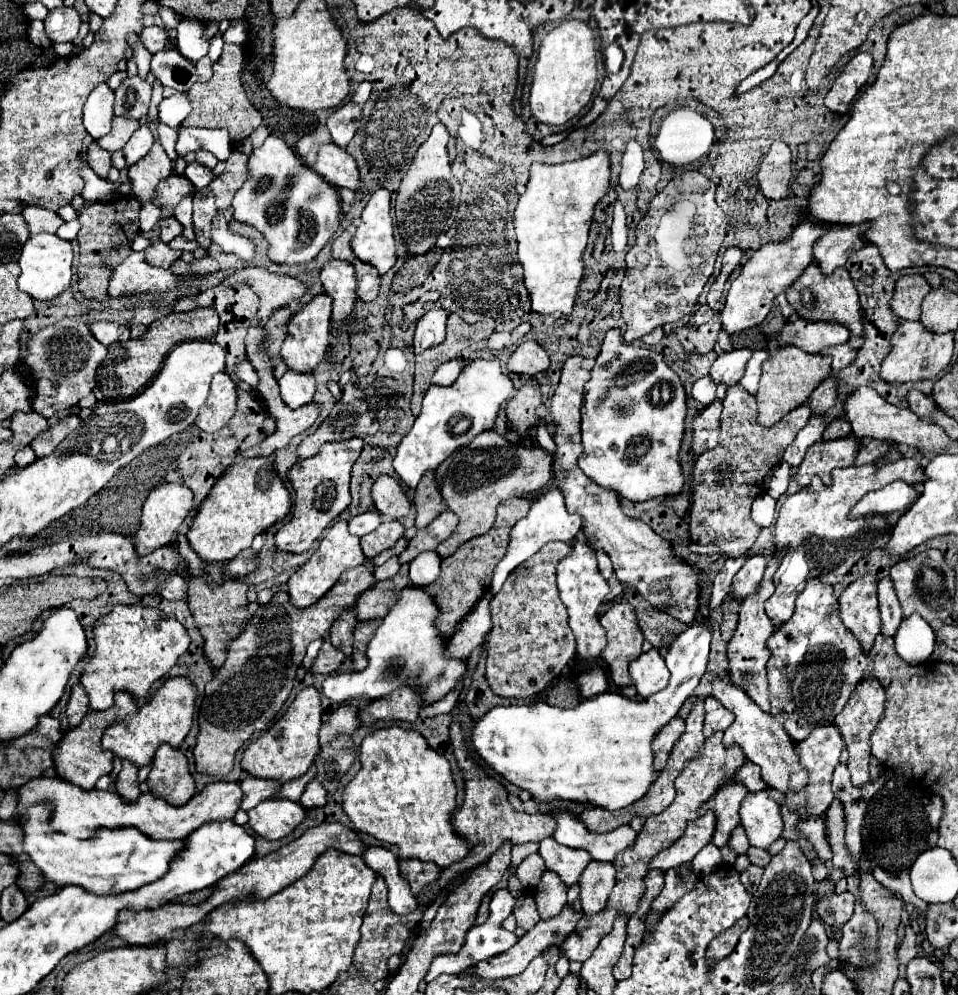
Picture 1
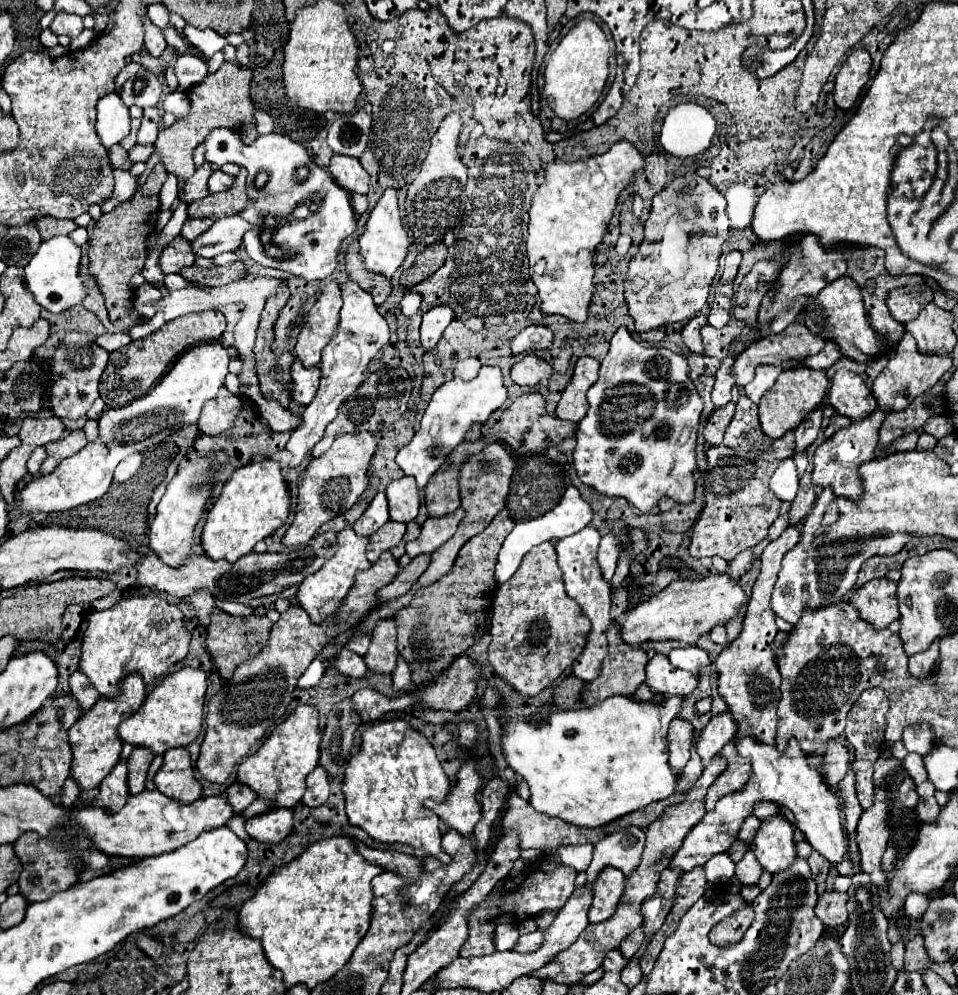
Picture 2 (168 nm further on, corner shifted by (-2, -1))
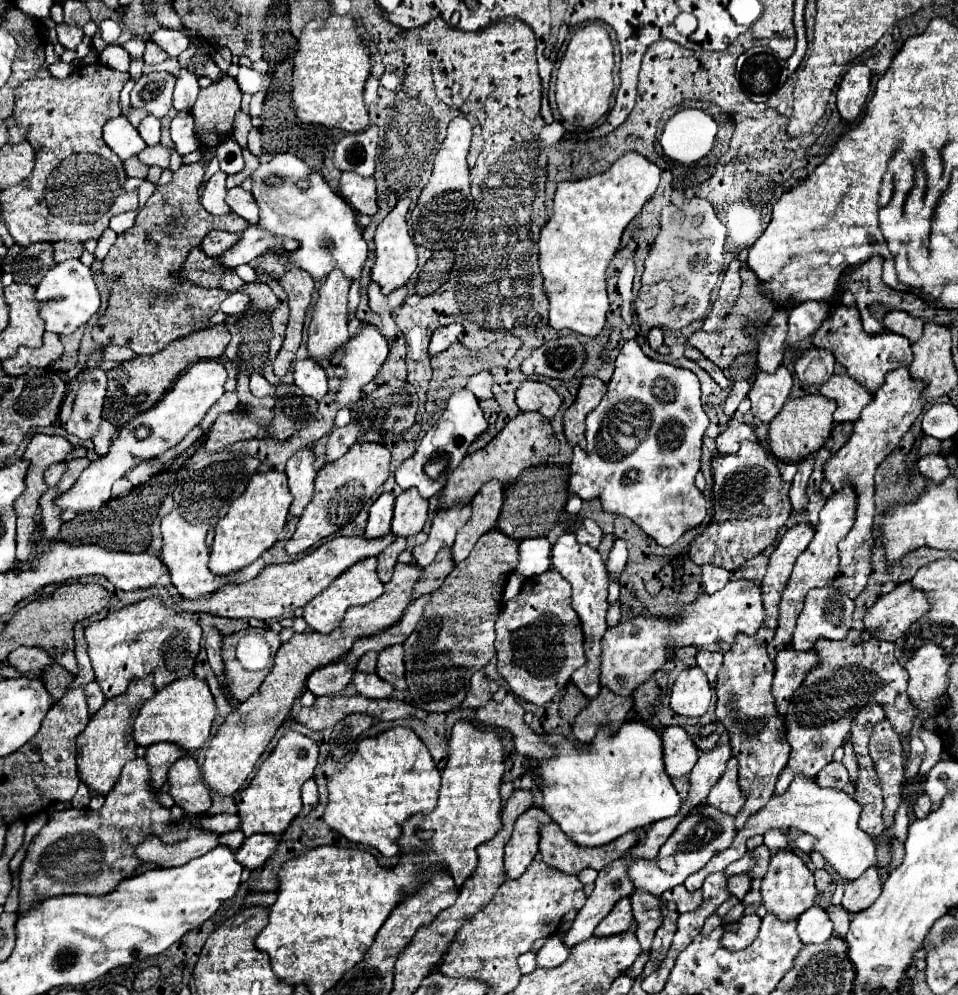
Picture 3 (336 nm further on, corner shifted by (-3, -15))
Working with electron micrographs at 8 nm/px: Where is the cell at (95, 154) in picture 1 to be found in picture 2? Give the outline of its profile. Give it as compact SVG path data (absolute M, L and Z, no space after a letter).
M117 144L117 146L113 146L113 148L109 150L109 158L111 158L113 168L129 170L129 168L133 166L133 162L131 162L131 160L129 160L129 156L127 156L127 150L125 150L121 144Z

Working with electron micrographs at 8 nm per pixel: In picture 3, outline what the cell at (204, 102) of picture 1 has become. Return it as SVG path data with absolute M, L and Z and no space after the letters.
M224 74L216 86L200 90L192 118L194 134L202 148L214 148L232 136L232 122L240 112L240 100L242 92L228 74Z

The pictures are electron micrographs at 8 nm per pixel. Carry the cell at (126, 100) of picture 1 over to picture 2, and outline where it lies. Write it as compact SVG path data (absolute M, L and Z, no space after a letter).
M143 68L139 70L139 74L135 74L135 78L127 80L123 84L123 94L121 94L121 100L125 106L141 106L141 108L147 108L147 106L157 106L159 100L161 100L161 94L163 94L163 82L157 74L153 74L151 70Z

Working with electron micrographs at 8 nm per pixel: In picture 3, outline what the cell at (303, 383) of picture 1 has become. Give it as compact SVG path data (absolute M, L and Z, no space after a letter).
M306 358L306 360L298 360L294 364L294 384L310 398L314 400L322 400L328 392L326 386L326 372L320 364L316 364L314 360Z

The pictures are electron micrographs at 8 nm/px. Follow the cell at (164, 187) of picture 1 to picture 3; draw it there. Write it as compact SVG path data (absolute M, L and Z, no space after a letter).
M216 172L216 174L206 182L206 186L202 188L200 204L202 204L204 210L210 212L210 214L228 214L230 208L228 208L228 204L224 202L224 196L226 196L226 174L224 174L224 172Z

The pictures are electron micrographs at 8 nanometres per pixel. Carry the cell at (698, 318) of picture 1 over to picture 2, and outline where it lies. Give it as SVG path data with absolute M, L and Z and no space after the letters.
M697 316L693 320L689 320L685 324L685 328L681 330L681 338L685 342L685 346L691 350L691 352L697 352L697 354L703 354L703 342L701 342L701 326L707 324L707 318L705 316Z

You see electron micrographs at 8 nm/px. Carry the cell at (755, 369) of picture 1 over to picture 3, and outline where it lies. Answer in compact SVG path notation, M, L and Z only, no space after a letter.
M780 366L774 374L758 372L748 398L752 402L752 412L758 420L768 424L782 408L792 388L792 372L786 366Z

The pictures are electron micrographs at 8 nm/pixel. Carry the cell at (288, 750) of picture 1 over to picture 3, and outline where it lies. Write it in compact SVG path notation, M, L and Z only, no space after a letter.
M290 730L286 732L272 754L262 762L256 776L250 780L246 788L234 794L238 816L242 818L240 830L246 836L252 834L282 834L292 818L298 816L302 808L300 800L300 788L306 780L314 776L314 766L318 764L318 744L304 734Z

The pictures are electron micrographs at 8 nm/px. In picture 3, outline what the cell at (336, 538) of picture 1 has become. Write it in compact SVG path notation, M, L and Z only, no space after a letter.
M364 558L348 568L348 572L342 572L326 590L322 590L308 606L304 606L304 620L308 626L320 634L328 634L336 630L350 606L364 606L372 600L376 600L384 592L382 582L376 576L376 560Z

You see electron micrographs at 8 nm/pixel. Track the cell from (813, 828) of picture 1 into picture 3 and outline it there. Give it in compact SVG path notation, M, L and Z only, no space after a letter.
M868 868L860 878L846 882L841 905L850 913L871 906L881 893L882 882L876 868Z

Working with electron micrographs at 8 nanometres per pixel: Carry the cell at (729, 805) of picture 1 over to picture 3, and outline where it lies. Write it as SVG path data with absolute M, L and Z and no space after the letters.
M730 758L724 774L708 794L708 804L720 810L722 814L736 816L742 810L744 802L746 802L746 794L738 786L738 762L736 758Z

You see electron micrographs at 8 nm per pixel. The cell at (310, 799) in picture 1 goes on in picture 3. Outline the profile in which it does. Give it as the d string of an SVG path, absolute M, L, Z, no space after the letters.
M308 780L302 786L302 816L306 816L308 812L312 812L318 806L318 786L316 780Z

